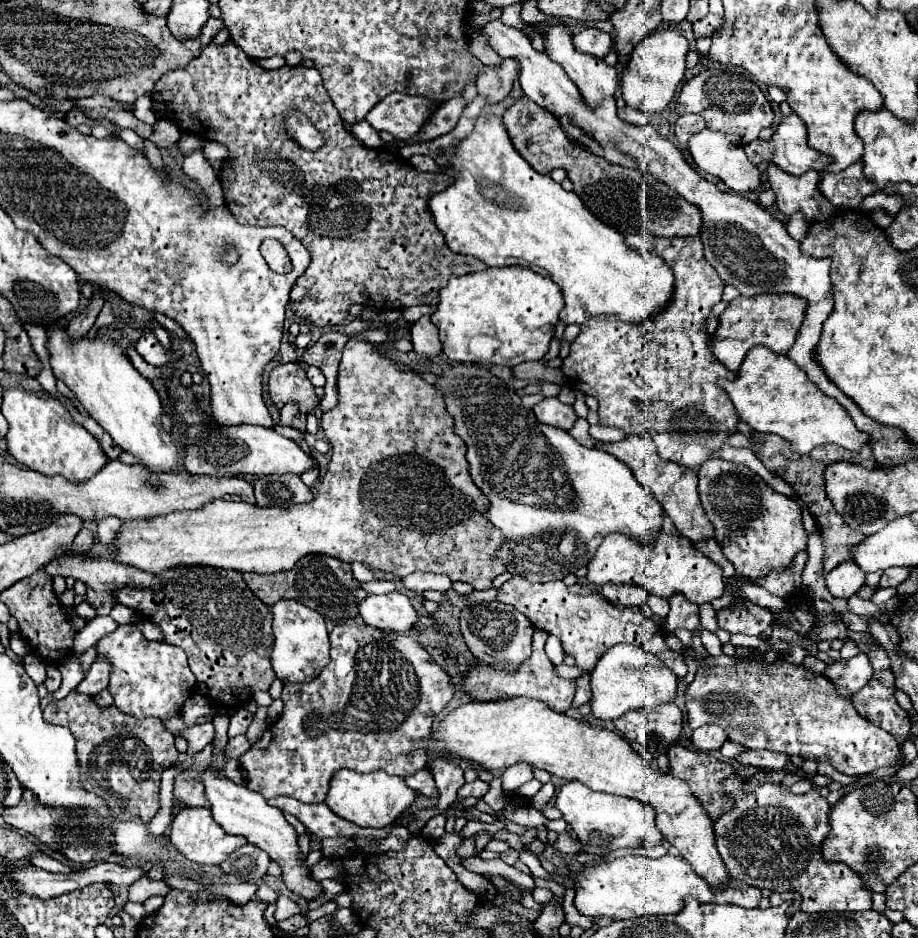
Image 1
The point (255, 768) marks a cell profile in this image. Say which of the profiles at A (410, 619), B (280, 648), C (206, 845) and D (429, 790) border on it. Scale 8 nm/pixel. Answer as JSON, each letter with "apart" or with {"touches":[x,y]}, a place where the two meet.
{"A":{"touches":[379,628]},"B":{"touches":[321,669]},"C":"apart","D":{"touches":[415,773]}}

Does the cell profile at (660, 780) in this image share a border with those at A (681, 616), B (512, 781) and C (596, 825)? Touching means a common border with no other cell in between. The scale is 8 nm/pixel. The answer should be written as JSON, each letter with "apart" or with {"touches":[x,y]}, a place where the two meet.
{"A":"apart","B":{"touches":[517,763]},"C":{"touches":[622,796]}}

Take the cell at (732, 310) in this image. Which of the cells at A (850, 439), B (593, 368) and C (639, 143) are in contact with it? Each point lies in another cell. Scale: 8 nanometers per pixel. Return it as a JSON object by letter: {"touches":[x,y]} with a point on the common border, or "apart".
{"A":{"touches":[762,347]},"B":{"touches":[716,356]},"C":{"touches":[788,293]}}

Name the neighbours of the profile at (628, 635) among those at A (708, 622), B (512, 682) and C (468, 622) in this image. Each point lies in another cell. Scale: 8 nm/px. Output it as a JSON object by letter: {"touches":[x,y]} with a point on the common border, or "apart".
{"A":"apart","B":{"touches":[543,630]},"C":{"touches":[517,610]}}

